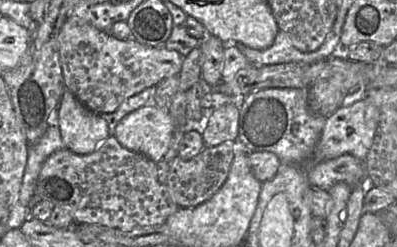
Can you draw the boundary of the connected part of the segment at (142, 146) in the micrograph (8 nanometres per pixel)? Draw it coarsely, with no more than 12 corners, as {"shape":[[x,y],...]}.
{"shape":[[146,104],[122,118],[114,136],[158,163],[175,127]]}

